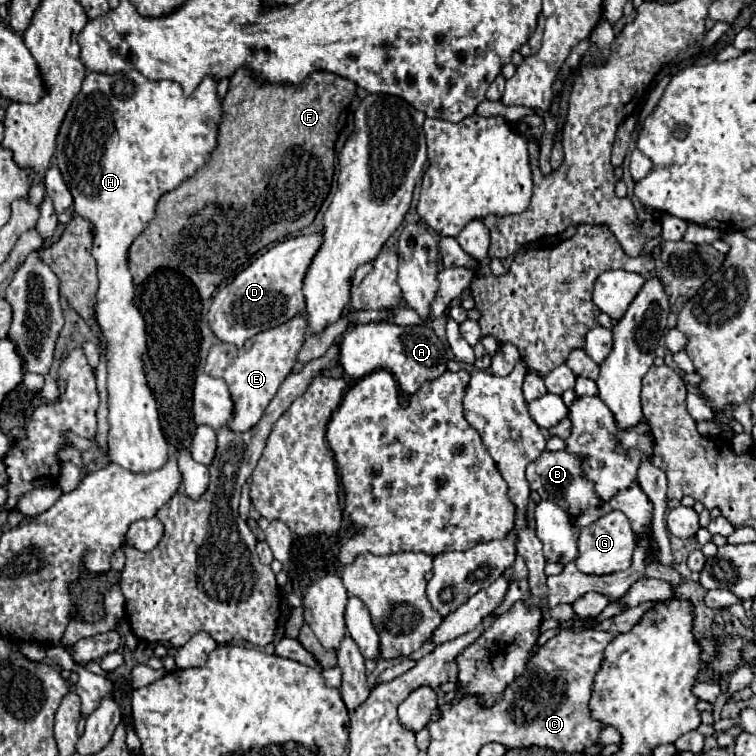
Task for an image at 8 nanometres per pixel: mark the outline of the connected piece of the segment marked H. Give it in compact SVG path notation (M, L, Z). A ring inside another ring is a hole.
M139 70L101 74L89 72L83 80L81 92L71 102L67 116L57 134L55 164L63 174L69 192L75 198L75 214L91 222L93 246L91 254L97 262L97 304L95 320L99 336L105 346L107 360L107 406L109 406L109 436L107 456L111 462L131 472L151 472L167 462L167 442L161 432L157 402L147 384L143 370L143 354L147 352L147 332L141 310L137 308L137 286L133 282L127 252L133 240L147 228L155 216L159 198L165 192L175 190L181 182L191 178L203 164L207 164L211 152L217 148L217 130L223 120L223 100L217 94L217 80L205 76L195 92L185 98L177 82L171 80L147 80Z

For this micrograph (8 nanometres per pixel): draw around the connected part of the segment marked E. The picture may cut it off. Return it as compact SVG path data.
M297 314L281 326L255 334L253 338L245 342L243 348L235 348L231 344L219 342L209 350L205 374L223 378L227 382L229 392L235 402L235 418L229 422L229 426L235 432L247 432L261 420L265 408L273 400L281 382L295 366L297 354L305 340L305 332L307 332L307 322L301 314Z

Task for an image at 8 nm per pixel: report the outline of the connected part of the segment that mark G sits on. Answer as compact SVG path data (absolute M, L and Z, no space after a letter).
M611 510L607 516L599 518L597 522L581 528L579 532L579 560L575 562L579 572L583 574L613 574L619 570L627 570L631 566L631 556L637 544L637 536L631 530L627 516L619 510Z

